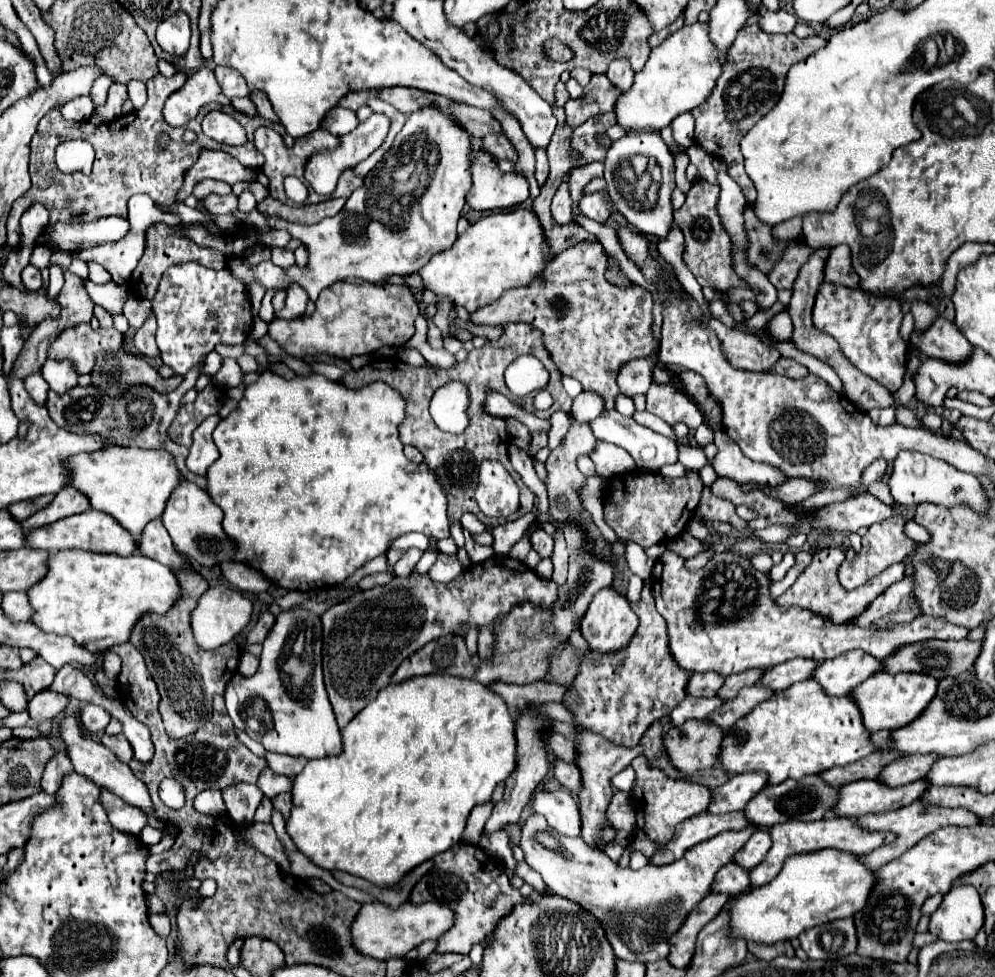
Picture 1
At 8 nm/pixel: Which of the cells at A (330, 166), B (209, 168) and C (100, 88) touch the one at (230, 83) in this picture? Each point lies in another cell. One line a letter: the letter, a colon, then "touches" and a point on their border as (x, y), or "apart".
A: apart
B: apart
C: apart

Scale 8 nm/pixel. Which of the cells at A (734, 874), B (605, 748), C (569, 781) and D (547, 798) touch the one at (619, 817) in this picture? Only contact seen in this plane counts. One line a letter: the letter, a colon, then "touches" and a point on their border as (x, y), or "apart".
A: apart
B: touches (606, 808)
C: apart
D: apart

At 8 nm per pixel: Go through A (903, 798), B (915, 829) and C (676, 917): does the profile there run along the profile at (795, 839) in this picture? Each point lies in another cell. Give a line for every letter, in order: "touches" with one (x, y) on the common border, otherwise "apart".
A: touches (847, 816)
B: touches (875, 831)
C: apart

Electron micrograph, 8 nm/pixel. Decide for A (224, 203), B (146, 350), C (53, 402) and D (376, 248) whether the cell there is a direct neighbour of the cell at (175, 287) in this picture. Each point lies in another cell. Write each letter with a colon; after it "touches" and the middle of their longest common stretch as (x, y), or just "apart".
A: apart
B: touches (156, 334)
C: touches (193, 366)
D: touches (236, 278)

